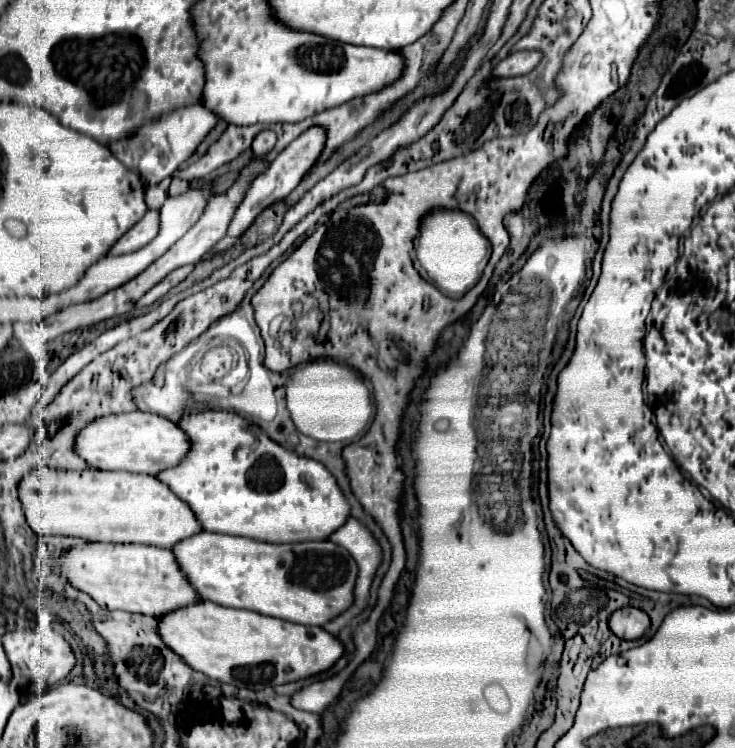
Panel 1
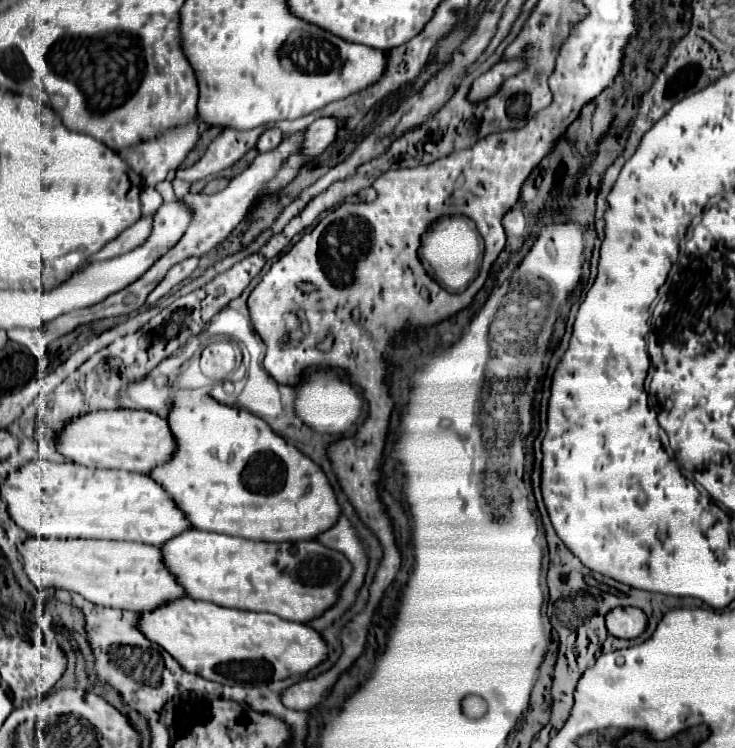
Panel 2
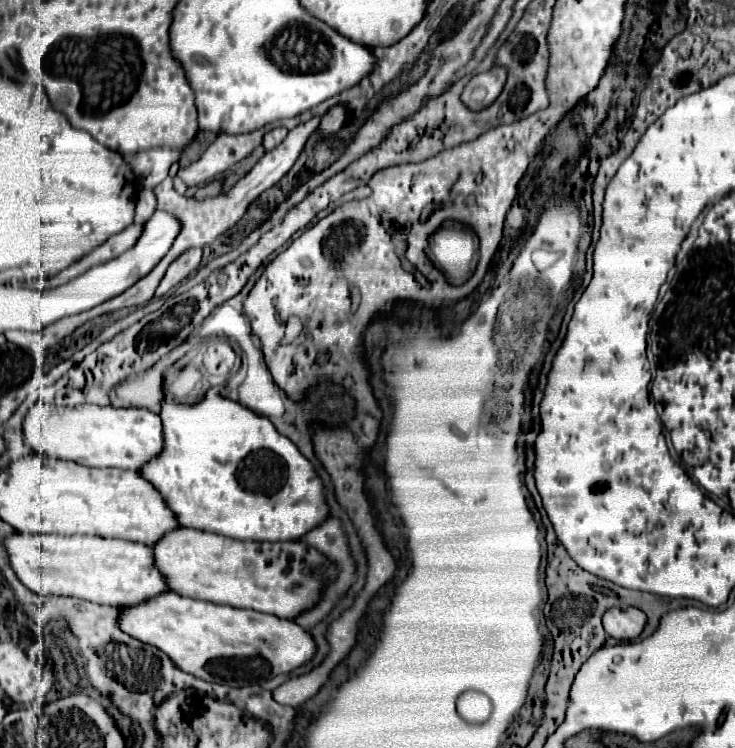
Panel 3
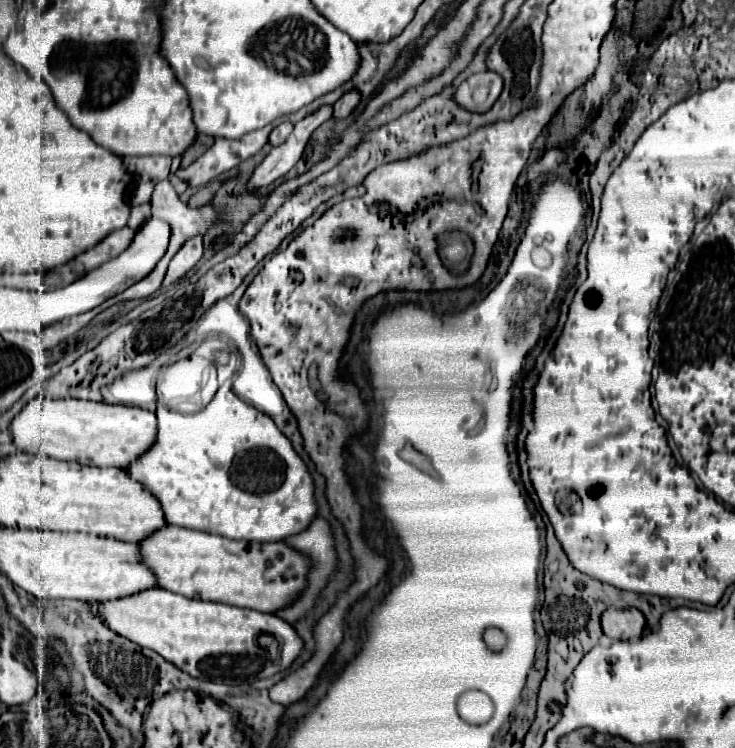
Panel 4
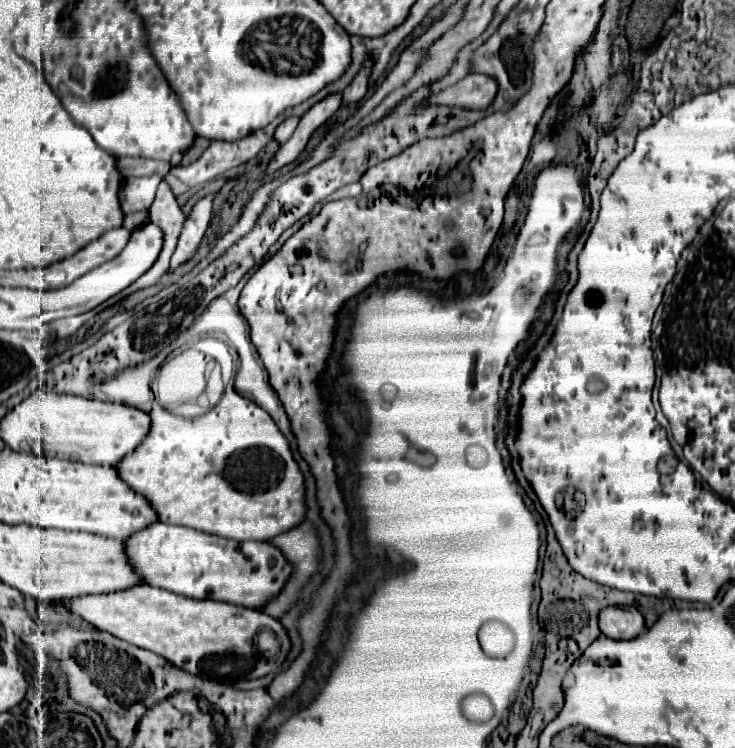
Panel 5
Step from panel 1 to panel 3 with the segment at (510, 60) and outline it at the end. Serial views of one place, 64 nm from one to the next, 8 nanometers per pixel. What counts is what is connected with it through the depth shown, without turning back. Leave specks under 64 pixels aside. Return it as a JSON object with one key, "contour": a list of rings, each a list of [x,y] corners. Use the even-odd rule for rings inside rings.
{"contour":[[[494,66],[488,72],[476,74],[464,88],[462,92],[462,102],[470,108],[470,110],[482,110],[488,108],[488,104],[492,104],[498,94],[504,88],[504,80],[506,80],[506,68]]]}

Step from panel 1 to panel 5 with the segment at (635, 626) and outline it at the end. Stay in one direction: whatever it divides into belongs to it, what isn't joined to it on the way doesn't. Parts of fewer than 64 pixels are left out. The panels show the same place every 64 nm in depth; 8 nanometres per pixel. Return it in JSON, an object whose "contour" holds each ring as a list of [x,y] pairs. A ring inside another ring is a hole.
{"contour":[[[608,606],[600,612],[600,630],[612,640],[632,640],[644,628],[644,616],[636,608]]]}

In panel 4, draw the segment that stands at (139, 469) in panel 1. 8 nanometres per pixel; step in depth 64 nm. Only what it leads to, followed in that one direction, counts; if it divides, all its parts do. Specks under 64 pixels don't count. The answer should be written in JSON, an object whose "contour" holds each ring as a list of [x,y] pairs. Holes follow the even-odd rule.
{"contour":[[[34,398],[12,422],[14,444],[22,452],[46,454],[56,460],[76,460],[86,466],[128,468],[156,440],[156,414],[136,406],[112,406],[86,400]]]}

